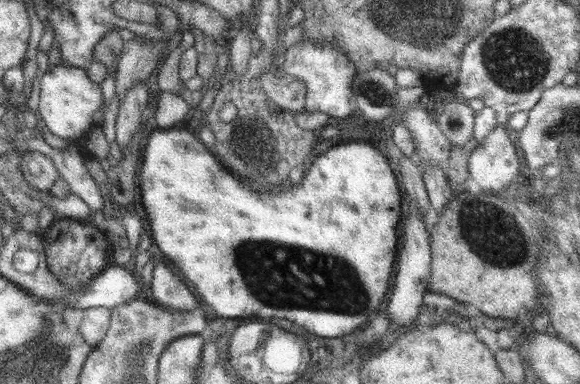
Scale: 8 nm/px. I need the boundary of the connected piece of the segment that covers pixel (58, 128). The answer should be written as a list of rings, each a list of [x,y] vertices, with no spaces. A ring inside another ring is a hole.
[[[60,64],[40,77],[40,102],[38,113],[47,130],[54,135],[67,139],[79,140],[95,125],[95,113],[104,103],[104,93],[98,83],[88,76],[87,69]]]

